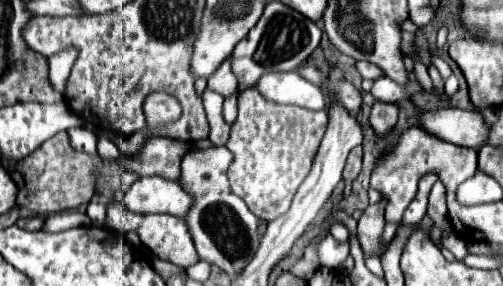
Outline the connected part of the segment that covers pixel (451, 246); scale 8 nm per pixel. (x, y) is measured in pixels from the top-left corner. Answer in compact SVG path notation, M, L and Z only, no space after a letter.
M451 232L449 236L445 236L445 238L443 238L443 248L451 250L451 252L453 252L453 256L455 256L457 260L463 260L463 258L467 256L465 240L463 240L457 232Z

